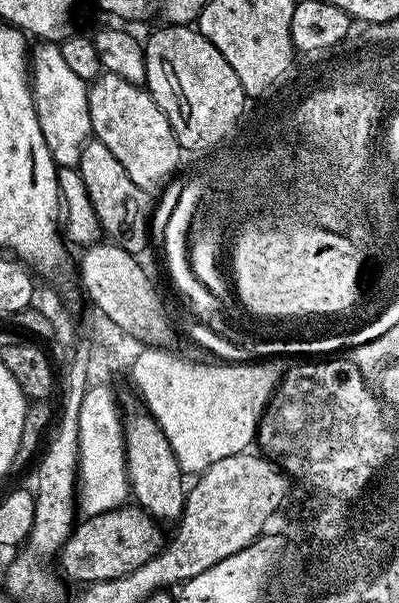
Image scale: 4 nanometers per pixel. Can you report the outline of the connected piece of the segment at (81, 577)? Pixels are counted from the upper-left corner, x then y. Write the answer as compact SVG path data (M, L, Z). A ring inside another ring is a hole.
M123 505L102 515L83 518L75 526L56 556L56 567L63 576L75 579L78 585L112 581L140 569L164 546L159 520L153 519L137 505ZM83 522L83 523L82 523ZM62 571L63 572L62 572Z

